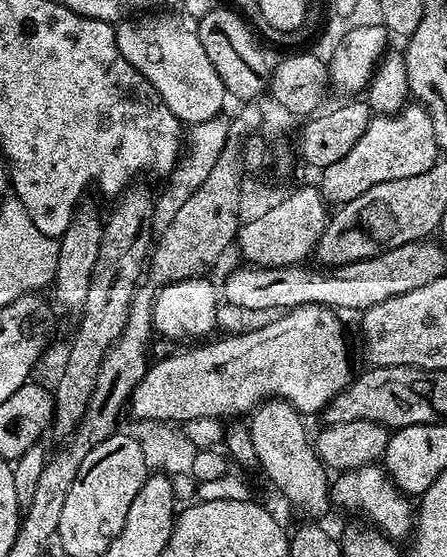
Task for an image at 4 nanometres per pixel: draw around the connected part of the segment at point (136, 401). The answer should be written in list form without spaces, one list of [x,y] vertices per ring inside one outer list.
[[[303,304],[289,308],[277,316],[280,316],[277,320],[272,320],[253,332],[240,332],[237,336],[224,336],[221,340],[209,339],[207,342],[185,347],[188,348],[185,352],[166,356],[157,364],[156,361],[149,363],[148,373],[132,392],[131,419],[187,422],[198,418],[221,419],[227,418],[226,416],[244,418],[255,412],[256,407],[266,400],[285,400],[301,414],[323,413],[324,407],[348,385],[354,375],[352,364],[348,361],[348,340],[344,337],[344,324],[336,317],[339,315],[325,304]]]

